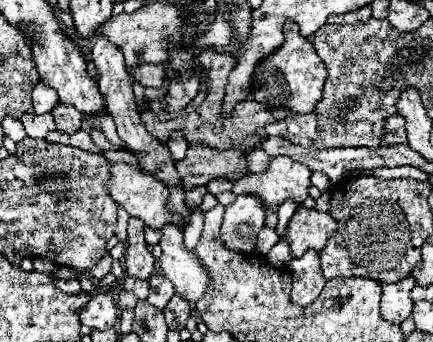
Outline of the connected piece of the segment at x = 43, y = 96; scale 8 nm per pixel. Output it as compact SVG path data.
M38 80L38 84L34 84L32 90L32 104L36 114L52 112L52 108L58 104L58 94L44 80Z

